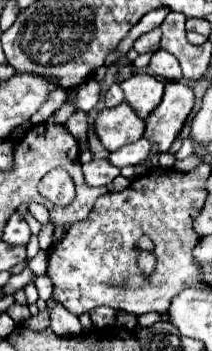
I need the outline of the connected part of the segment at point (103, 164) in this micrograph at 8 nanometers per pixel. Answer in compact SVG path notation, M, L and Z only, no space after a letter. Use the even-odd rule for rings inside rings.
M91 159L83 165L83 177L89 187L109 185L119 175L119 169L115 169L107 159Z

